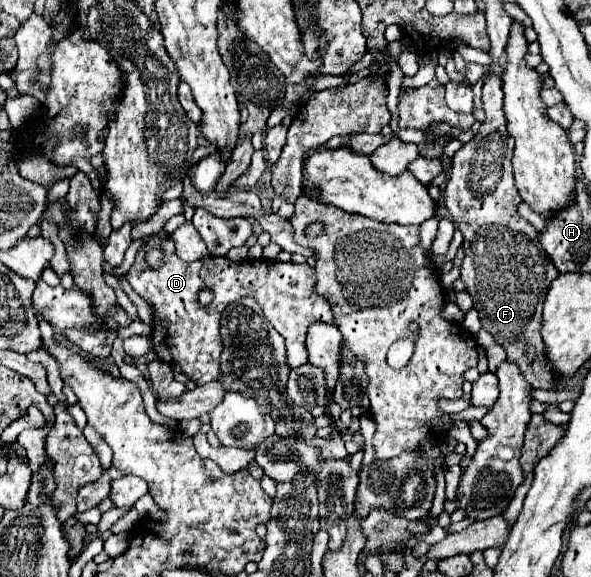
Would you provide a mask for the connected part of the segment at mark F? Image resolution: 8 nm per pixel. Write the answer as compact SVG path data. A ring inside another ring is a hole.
M490 72L482 86L486 120L480 124L478 134L454 154L450 180L446 182L442 196L454 226L464 236L460 278L474 300L482 328L488 330L494 342L506 350L508 362L520 368L524 380L532 388L556 390L560 376L552 370L546 358L540 322L546 292L560 272L556 270L552 258L544 254L538 242L538 230L516 212L522 198L514 186L514 142L506 130L502 98L504 92L500 88L500 76Z

